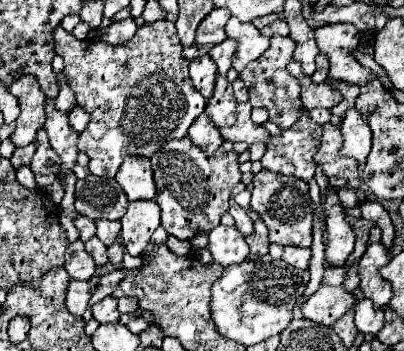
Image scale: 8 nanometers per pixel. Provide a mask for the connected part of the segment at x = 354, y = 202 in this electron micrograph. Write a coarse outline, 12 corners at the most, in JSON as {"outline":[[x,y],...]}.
{"outline":[[336,180],[330,186],[336,188],[340,202],[346,210],[360,204],[356,190],[336,186]]}

